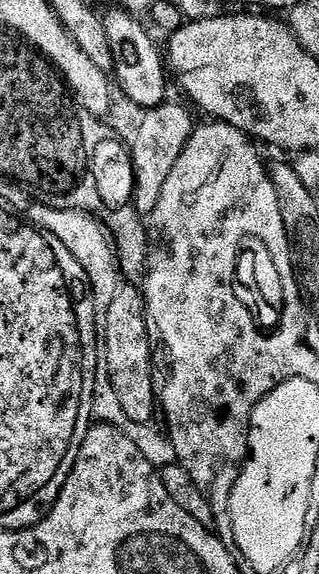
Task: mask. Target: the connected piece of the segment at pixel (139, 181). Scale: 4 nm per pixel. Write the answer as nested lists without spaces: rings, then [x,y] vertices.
[[[114,89],[111,93],[106,120],[113,129],[111,132],[127,146],[132,156],[135,171],[134,189],[140,189],[136,191],[140,193],[140,203],[137,203],[137,208],[143,216],[146,216],[154,211],[167,175],[194,130],[194,122],[192,123],[182,106],[172,101],[157,107],[142,107],[119,89]]]

